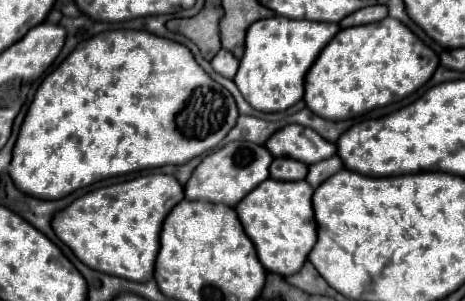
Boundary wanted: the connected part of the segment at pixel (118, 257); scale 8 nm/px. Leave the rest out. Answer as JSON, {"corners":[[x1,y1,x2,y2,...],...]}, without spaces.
{"corners":[[161,173,145,175,79,197,55,215,53,229,91,269,131,281,149,281,153,279,161,225,183,197,183,187,175,177]]}

